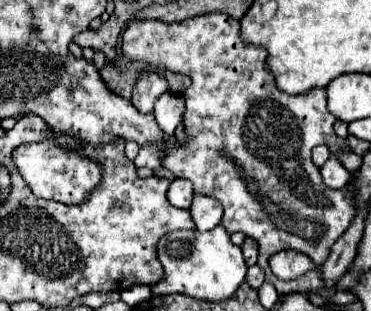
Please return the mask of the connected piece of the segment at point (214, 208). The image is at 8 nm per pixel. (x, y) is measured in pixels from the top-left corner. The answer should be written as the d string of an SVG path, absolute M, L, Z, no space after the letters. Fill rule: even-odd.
M194 195L194 201L192 201L192 217L194 217L194 223L196 223L196 229L198 231L210 231L214 229L216 225L220 225L222 221L222 205L220 201L212 199L212 197L206 197L206 195Z

